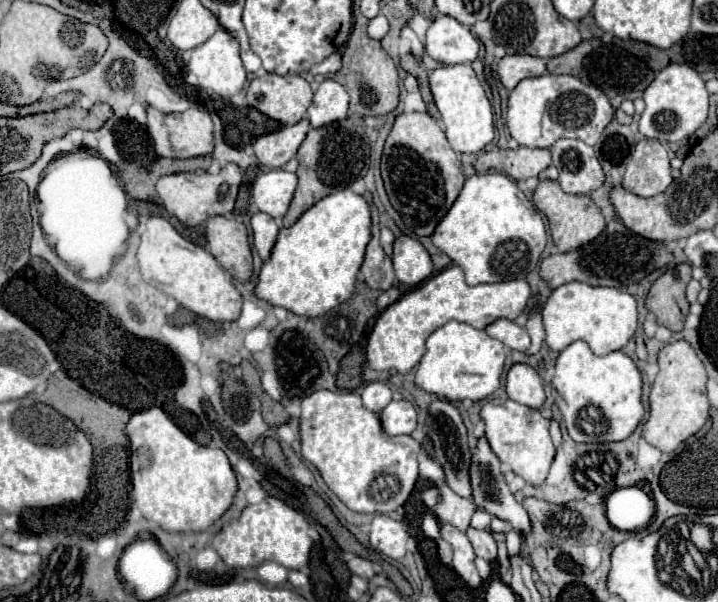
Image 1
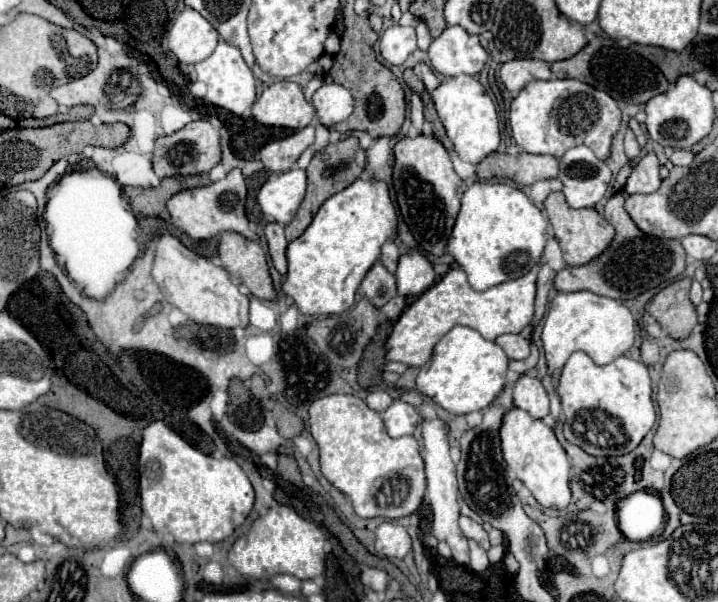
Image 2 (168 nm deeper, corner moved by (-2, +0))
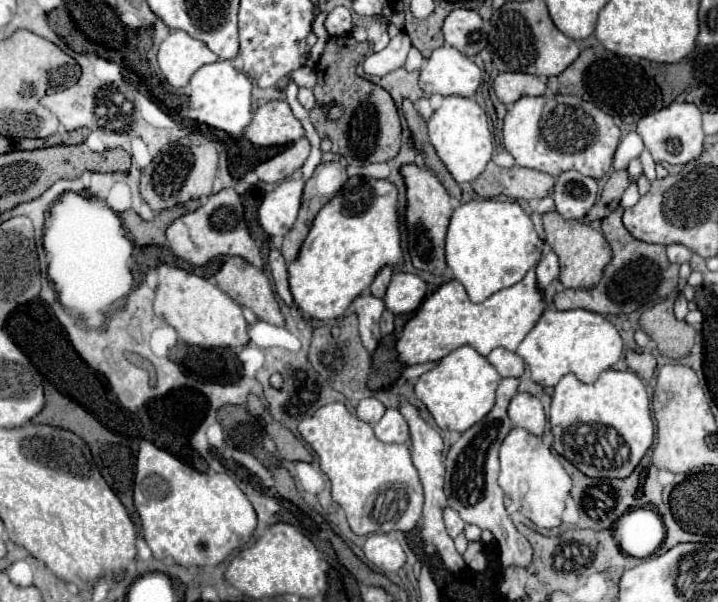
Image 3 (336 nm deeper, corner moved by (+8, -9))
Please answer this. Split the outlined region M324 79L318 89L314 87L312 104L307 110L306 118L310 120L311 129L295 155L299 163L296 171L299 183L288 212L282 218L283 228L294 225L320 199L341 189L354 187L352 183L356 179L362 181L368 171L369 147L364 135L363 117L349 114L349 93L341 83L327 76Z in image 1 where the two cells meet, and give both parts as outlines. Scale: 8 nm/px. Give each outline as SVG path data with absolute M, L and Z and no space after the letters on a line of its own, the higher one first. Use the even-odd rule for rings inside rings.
M324 77L320 87L314 87L314 96L306 118L310 120L311 128L325 128L345 120L349 115L349 93L341 83Z
M353 114L347 115L341 122L327 125L325 128L310 129L295 155L299 163L296 171L299 183L288 212L282 218L283 228L294 225L302 214L318 203L320 199L341 191L341 189L354 187L352 183L356 179L358 182L362 181L369 164L369 147L364 131L363 117Z

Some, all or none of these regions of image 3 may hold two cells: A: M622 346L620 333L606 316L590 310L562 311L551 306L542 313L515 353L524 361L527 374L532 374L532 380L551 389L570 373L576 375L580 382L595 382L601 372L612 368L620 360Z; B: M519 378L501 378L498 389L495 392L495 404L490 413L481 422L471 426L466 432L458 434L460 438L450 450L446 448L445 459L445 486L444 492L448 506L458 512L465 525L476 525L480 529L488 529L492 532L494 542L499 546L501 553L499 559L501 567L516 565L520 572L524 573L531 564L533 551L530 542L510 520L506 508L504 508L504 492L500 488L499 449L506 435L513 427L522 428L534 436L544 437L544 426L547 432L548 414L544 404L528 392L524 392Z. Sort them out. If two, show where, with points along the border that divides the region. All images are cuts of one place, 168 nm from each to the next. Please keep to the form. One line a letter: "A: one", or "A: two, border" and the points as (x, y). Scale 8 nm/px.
A: one
B: two, border (520, 388), (511, 398), (506, 410), (513, 426)

